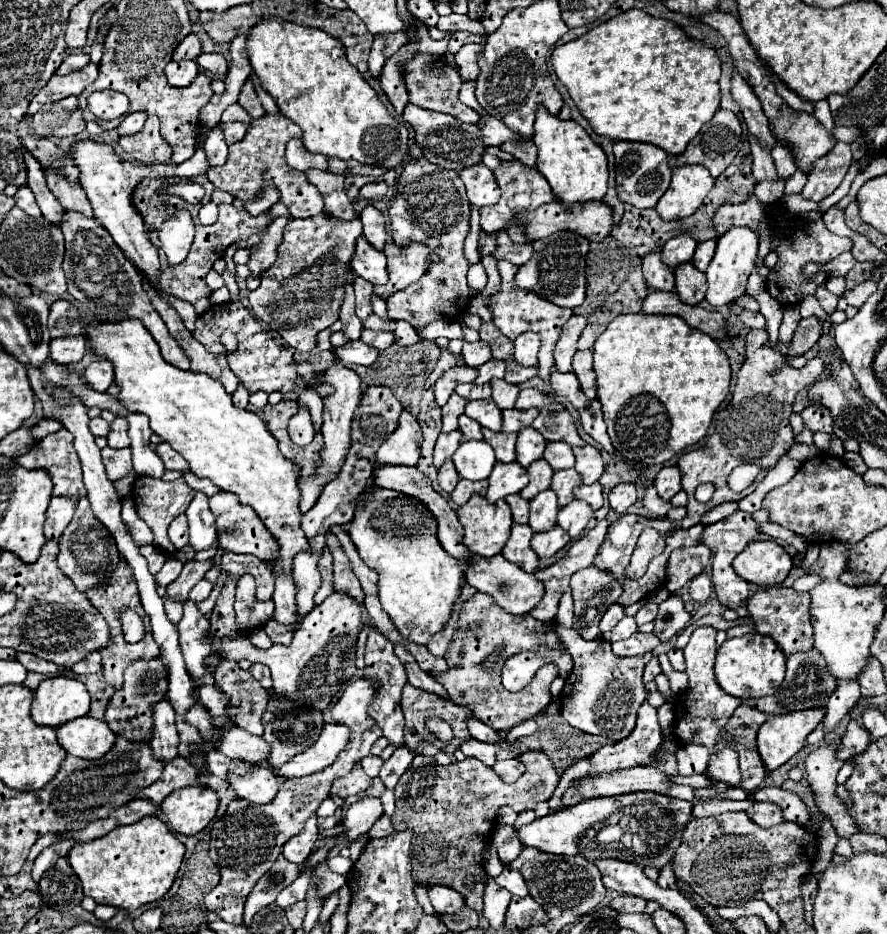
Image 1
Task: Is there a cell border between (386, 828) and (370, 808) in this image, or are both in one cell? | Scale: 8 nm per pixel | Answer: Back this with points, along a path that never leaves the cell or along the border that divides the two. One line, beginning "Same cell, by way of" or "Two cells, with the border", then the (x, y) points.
Two cells, with the border (368, 833), (370, 831), (370, 828), (383, 815)

